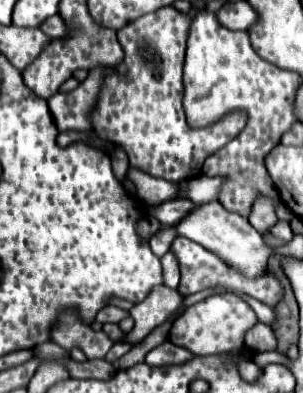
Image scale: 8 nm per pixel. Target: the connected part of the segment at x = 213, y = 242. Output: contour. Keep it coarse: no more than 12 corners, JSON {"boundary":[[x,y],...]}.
{"boundary":[[217,201],[157,231],[157,257],[183,235],[245,277],[261,277],[271,249],[247,217]]}

